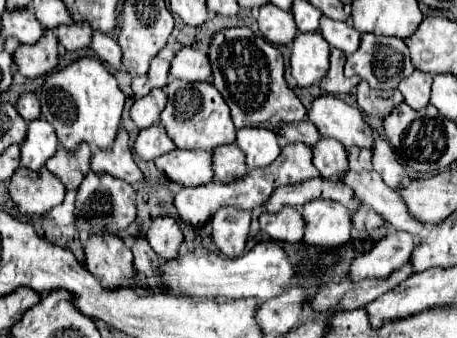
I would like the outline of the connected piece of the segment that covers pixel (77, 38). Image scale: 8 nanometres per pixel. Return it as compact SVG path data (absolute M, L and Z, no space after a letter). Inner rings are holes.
M73 23L69 27L57 27L57 39L67 51L77 51L77 49L87 49L93 37L93 29L89 23Z

